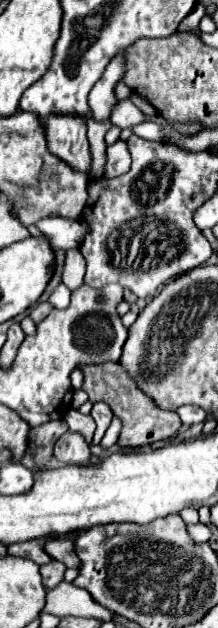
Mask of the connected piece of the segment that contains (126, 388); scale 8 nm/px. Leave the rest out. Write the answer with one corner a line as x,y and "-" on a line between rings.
104,362
104,364
96,364
96,366
82,366
82,372
84,372
84,386
82,388
86,390
88,398
106,402
112,408
114,416
118,416
122,420
122,432
118,438
118,446
138,448
138,446
154,444
154,442
160,442
160,440
174,436
180,430
182,424
180,424
178,414
158,408
148,396
144,396
136,388
136,382
126,374
126,370
120,364

